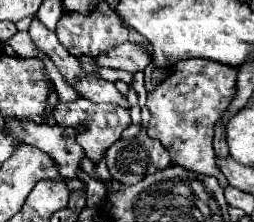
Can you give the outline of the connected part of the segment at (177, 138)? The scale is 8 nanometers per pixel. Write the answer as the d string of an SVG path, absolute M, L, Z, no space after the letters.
M187 59L169 69L169 77L147 95L147 107L153 113L147 125L147 135L161 141L169 151L171 161L199 175L213 175L221 181L221 171L215 165L213 125L229 105L235 91L237 71L221 67L209 59Z

